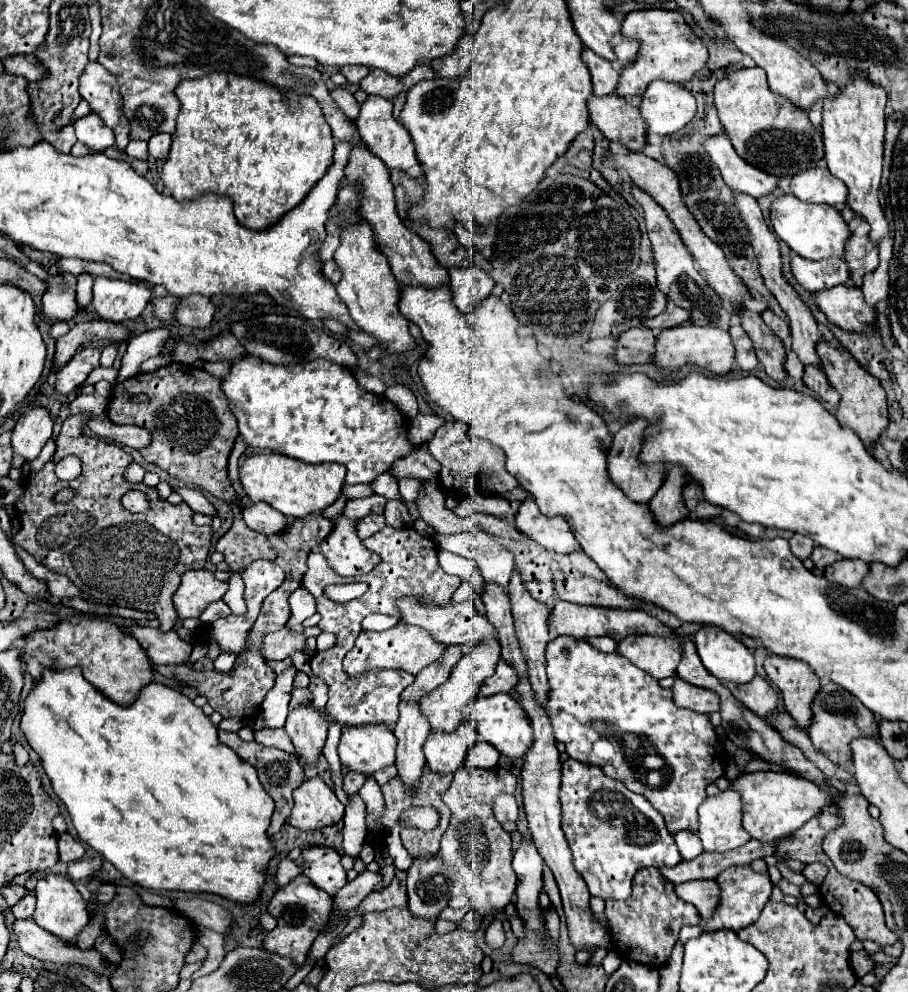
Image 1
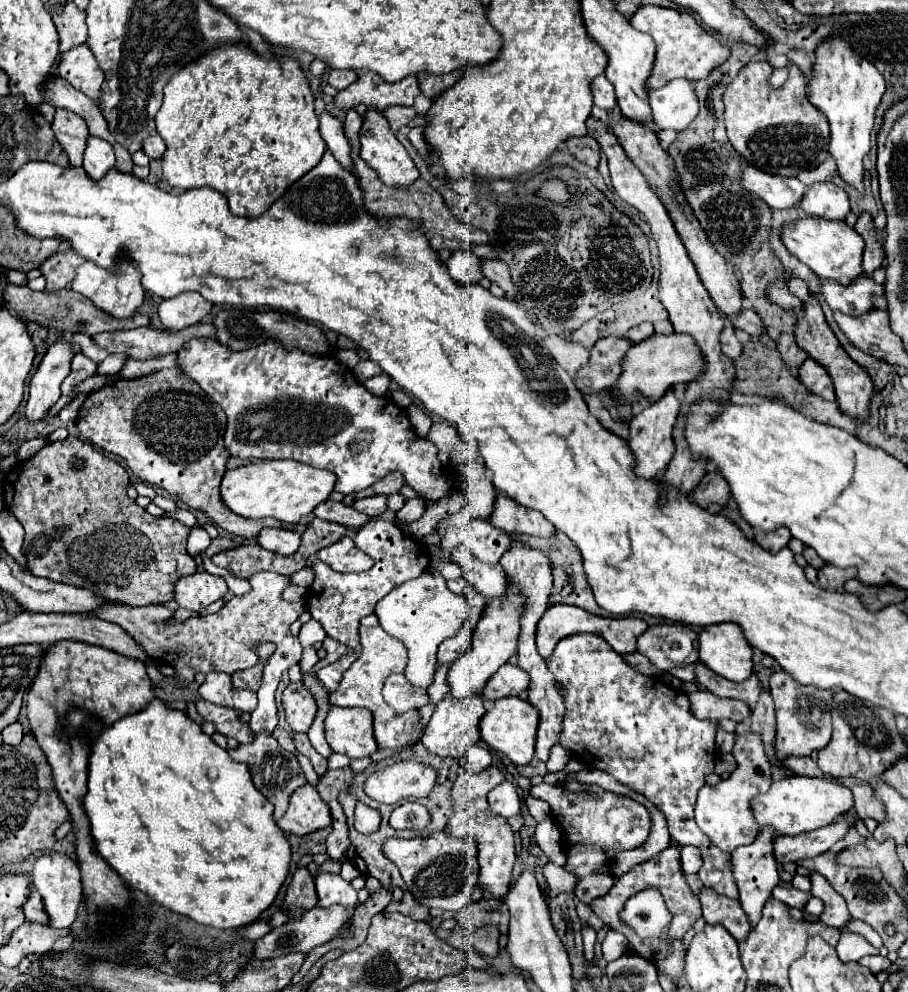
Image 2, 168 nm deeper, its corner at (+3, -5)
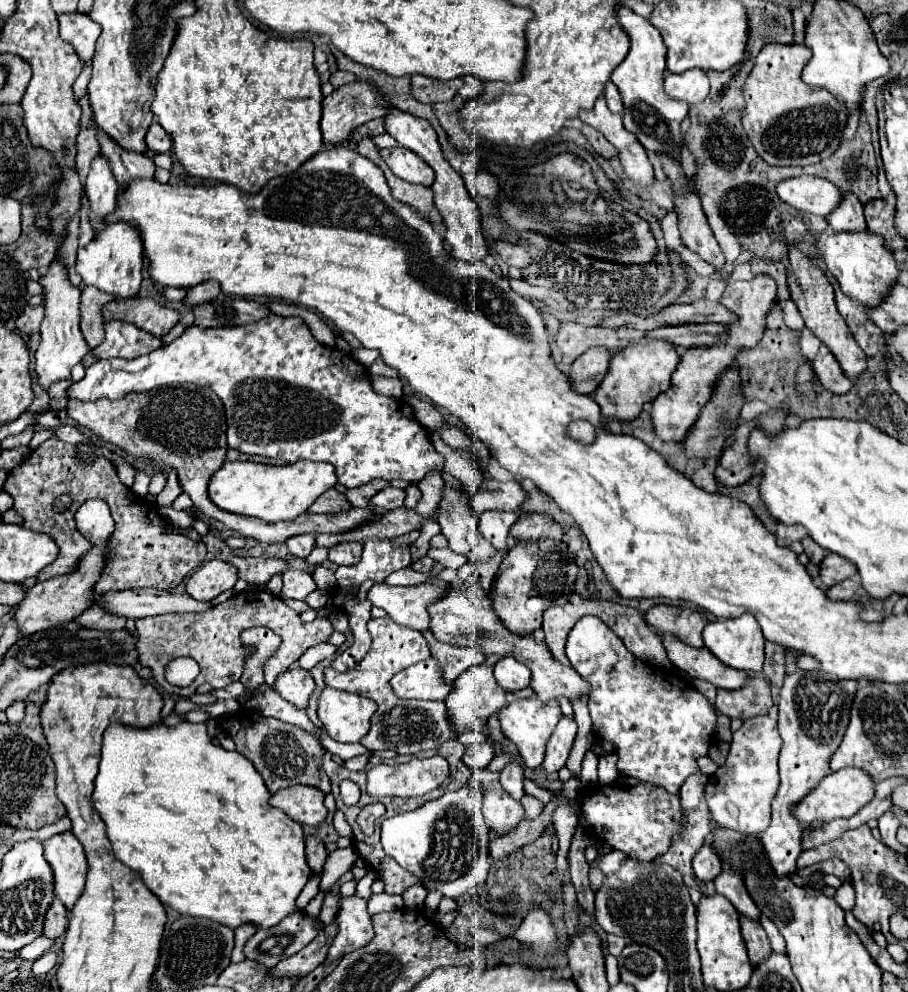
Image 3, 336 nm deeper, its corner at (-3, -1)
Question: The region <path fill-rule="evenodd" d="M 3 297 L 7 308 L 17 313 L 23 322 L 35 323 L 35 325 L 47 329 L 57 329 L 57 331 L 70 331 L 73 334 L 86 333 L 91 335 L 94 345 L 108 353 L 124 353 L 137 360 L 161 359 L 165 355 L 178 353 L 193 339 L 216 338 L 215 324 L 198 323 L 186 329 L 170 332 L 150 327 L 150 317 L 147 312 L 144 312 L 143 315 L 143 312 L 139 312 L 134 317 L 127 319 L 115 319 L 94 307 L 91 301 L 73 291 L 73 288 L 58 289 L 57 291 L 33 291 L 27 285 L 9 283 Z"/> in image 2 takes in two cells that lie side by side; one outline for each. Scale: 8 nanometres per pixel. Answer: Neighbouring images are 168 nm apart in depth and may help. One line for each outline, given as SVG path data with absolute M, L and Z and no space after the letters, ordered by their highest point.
M9 283L6 292L3 293L7 308L17 313L23 322L35 323L35 325L46 327L47 329L57 329L57 331L71 333L86 333L96 335L103 332L134 329L137 327L149 326L150 317L147 312L139 312L134 317L127 319L115 319L100 309L94 307L86 297L76 293L72 289L58 289L57 291L33 291L27 285L15 285Z
M198 323L186 329L176 330L176 332L143 326L134 329L103 332L91 336L94 345L101 347L108 353L124 353L128 357L137 360L161 359L165 355L178 353L184 345L187 345L193 339L199 338L216 338L215 324Z

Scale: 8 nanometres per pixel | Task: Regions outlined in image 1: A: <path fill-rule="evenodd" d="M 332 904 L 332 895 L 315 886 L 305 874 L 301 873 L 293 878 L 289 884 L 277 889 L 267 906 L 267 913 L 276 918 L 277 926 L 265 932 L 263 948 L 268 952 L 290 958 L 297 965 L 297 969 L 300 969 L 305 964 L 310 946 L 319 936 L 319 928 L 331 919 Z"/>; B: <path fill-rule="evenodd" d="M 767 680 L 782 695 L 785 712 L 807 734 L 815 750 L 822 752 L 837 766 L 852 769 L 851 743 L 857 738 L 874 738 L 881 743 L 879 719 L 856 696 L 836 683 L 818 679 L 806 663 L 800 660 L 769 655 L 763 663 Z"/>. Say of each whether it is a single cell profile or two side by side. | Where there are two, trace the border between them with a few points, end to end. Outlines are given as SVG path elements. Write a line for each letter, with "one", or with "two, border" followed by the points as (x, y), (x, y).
A: one
B: two, border (823, 683), (811, 702), (813, 719), (807, 730)

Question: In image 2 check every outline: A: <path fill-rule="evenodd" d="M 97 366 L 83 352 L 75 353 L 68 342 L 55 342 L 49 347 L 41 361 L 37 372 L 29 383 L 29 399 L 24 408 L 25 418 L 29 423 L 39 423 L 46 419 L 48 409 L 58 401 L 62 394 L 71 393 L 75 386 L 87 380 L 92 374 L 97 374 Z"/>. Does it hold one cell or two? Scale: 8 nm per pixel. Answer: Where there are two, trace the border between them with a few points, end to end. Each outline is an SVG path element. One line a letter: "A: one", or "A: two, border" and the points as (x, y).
A: two, border (76, 355), (71, 358), (69, 371), (60, 384), (59, 390), (61, 394)

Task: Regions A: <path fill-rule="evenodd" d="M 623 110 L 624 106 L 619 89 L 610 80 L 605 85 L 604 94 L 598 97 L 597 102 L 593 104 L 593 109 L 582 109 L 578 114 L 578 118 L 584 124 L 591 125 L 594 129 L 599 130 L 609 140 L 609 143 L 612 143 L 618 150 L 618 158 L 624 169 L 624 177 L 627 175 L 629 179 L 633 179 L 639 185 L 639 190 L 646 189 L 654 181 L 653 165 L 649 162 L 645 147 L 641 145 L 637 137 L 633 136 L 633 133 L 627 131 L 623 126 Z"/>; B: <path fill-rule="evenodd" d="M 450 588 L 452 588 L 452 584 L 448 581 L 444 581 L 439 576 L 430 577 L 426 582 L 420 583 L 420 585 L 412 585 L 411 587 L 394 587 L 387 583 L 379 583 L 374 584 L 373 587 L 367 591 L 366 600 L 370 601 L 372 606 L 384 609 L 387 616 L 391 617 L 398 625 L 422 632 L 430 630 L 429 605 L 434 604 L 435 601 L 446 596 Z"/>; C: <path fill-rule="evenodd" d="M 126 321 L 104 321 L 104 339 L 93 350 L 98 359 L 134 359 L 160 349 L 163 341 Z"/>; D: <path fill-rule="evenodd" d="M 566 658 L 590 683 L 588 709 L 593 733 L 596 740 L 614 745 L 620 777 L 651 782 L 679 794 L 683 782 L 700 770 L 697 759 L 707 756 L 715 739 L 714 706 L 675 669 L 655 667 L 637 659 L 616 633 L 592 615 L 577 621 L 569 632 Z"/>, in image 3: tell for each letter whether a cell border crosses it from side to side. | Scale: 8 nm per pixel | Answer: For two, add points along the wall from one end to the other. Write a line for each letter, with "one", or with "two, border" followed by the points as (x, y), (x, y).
A: two, border (604, 94), (606, 105), (613, 112), (621, 114)
B: one
C: one
D: one

